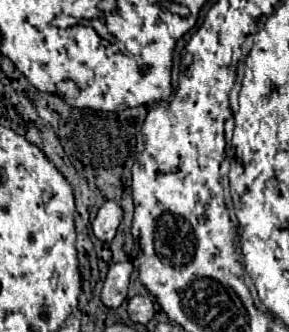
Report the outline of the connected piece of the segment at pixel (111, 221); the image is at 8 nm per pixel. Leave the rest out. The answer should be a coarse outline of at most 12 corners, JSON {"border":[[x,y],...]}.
{"border":[[105,201],[91,225],[95,237],[111,241],[121,217],[115,201]]}

